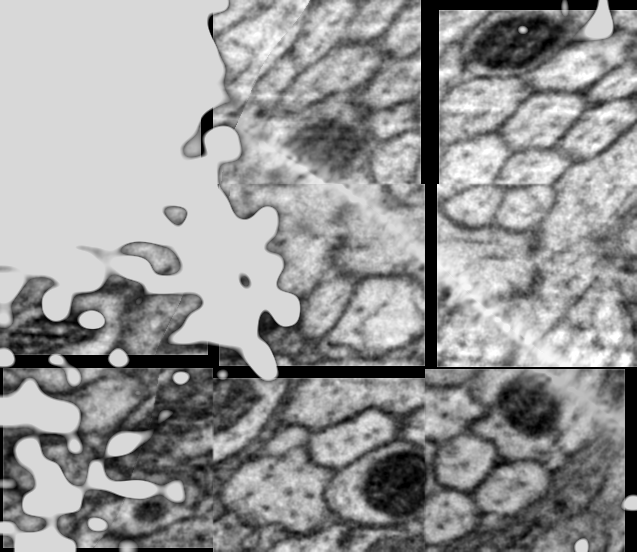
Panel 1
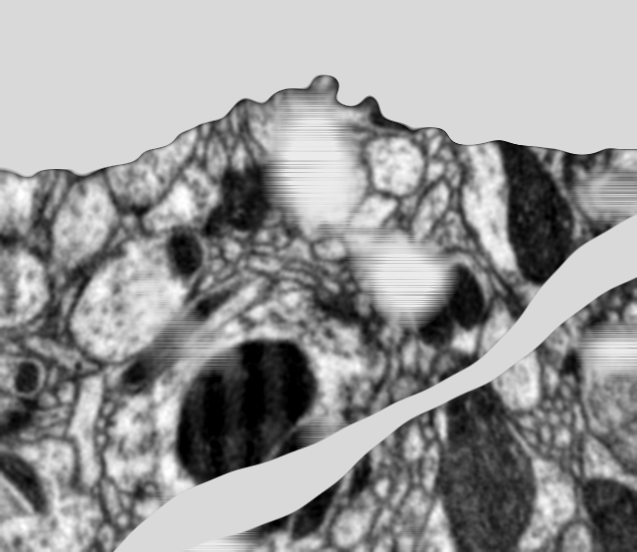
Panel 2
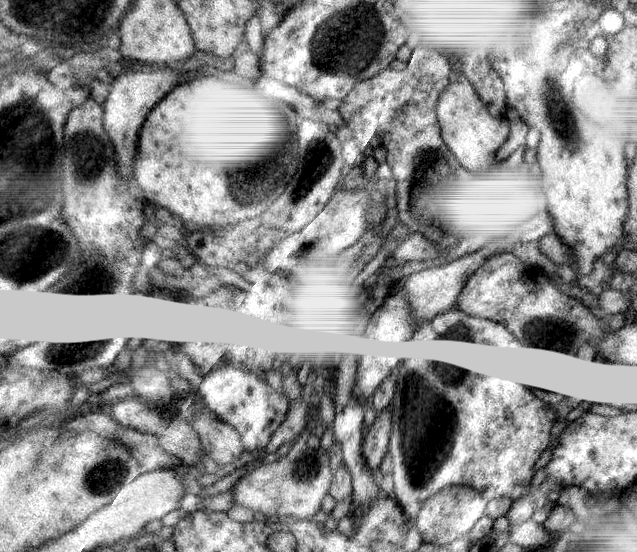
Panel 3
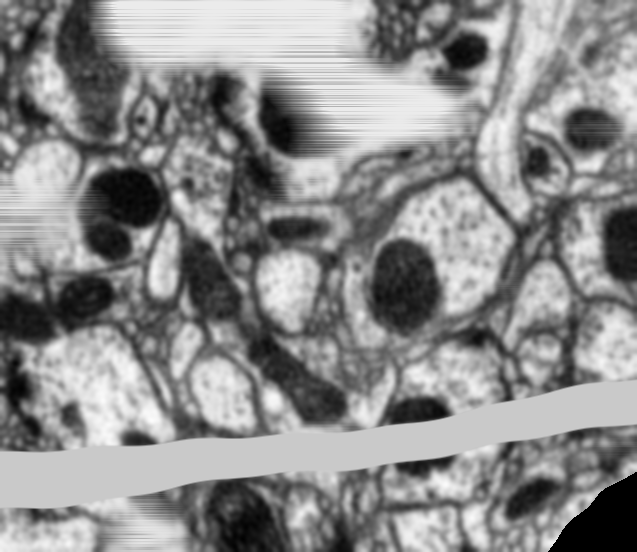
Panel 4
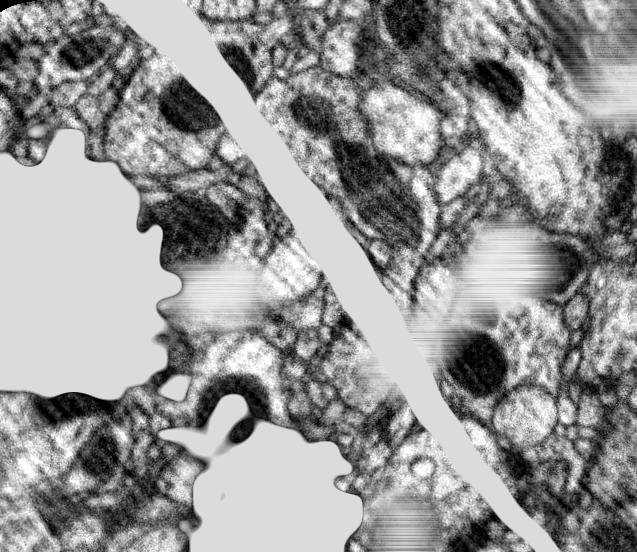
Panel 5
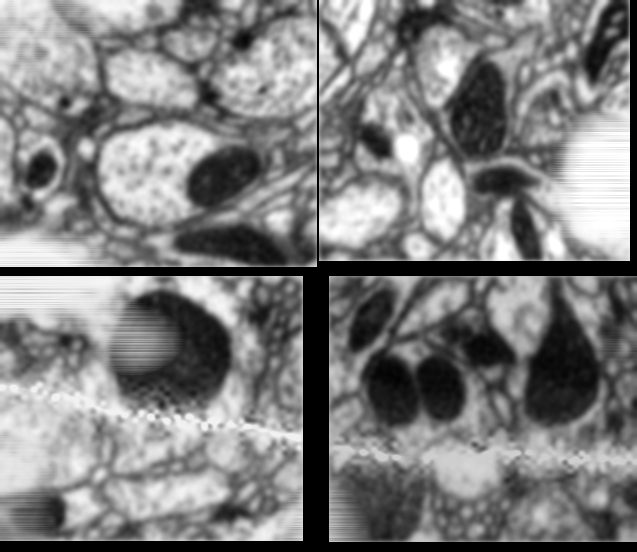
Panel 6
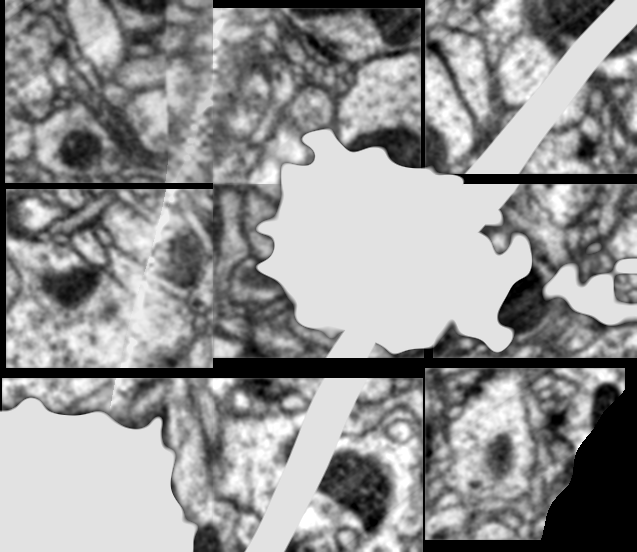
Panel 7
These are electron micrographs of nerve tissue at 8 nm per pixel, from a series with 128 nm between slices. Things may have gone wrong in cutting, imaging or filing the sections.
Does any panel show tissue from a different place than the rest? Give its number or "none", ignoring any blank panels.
1

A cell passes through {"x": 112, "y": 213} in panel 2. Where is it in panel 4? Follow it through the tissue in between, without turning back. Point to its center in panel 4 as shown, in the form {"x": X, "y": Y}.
{"x": 543, "y": 301}

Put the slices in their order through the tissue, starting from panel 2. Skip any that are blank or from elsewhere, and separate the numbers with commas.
2, 6, 4, 5, 3, 7

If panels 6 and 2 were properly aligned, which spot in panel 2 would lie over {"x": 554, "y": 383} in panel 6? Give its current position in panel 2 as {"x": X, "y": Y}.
{"x": 530, "y": 233}

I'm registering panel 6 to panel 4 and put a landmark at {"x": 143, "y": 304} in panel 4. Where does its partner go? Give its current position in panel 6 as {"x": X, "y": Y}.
{"x": 455, "y": 309}

